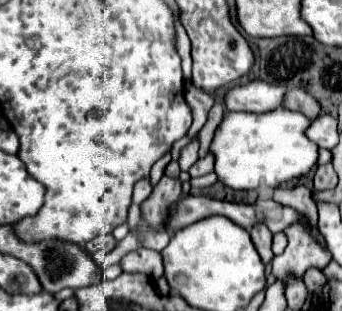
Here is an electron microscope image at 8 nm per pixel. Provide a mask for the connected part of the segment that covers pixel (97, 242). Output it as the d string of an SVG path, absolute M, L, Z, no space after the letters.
M100 235L100 237L92 239L92 241L88 241L84 247L86 247L86 251L92 253L92 255L94 255L96 251L110 253L110 251L116 247L116 239L114 239L112 235Z

